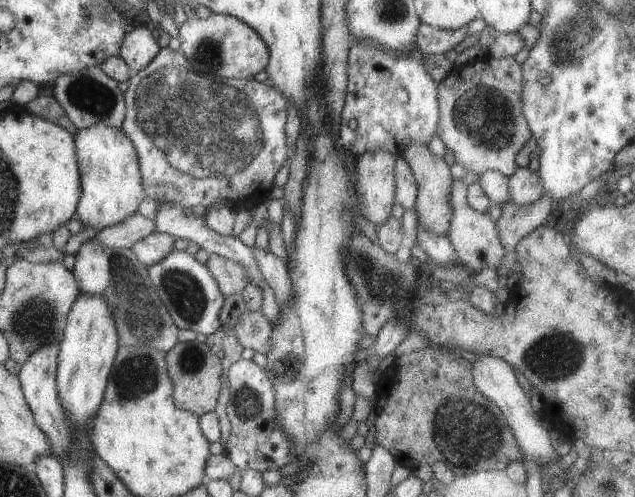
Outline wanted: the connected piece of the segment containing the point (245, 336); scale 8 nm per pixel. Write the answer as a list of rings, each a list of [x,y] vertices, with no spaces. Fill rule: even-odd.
[[[243,311],[232,328],[237,342],[253,352],[267,352],[266,339],[271,332],[269,320],[260,311]]]

